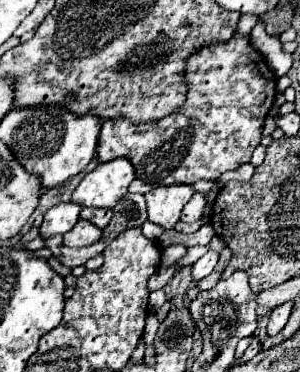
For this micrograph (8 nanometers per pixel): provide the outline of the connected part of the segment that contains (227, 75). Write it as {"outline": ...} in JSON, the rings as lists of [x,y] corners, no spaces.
{"outline":[[[235,34],[227,42],[215,42],[203,46],[203,50],[199,50],[187,60],[185,70],[189,82],[187,102],[177,112],[163,118],[159,124],[143,128],[131,124],[125,118],[109,120],[103,124],[99,134],[99,146],[97,146],[97,160],[101,164],[111,162],[115,158],[127,158],[135,166],[137,178],[153,186],[169,186],[169,184],[193,184],[201,178],[217,180],[223,172],[233,170],[243,162],[249,162],[251,152],[261,142],[263,136],[261,128],[277,94],[275,74],[267,66],[261,52],[253,50],[249,36]]]}

